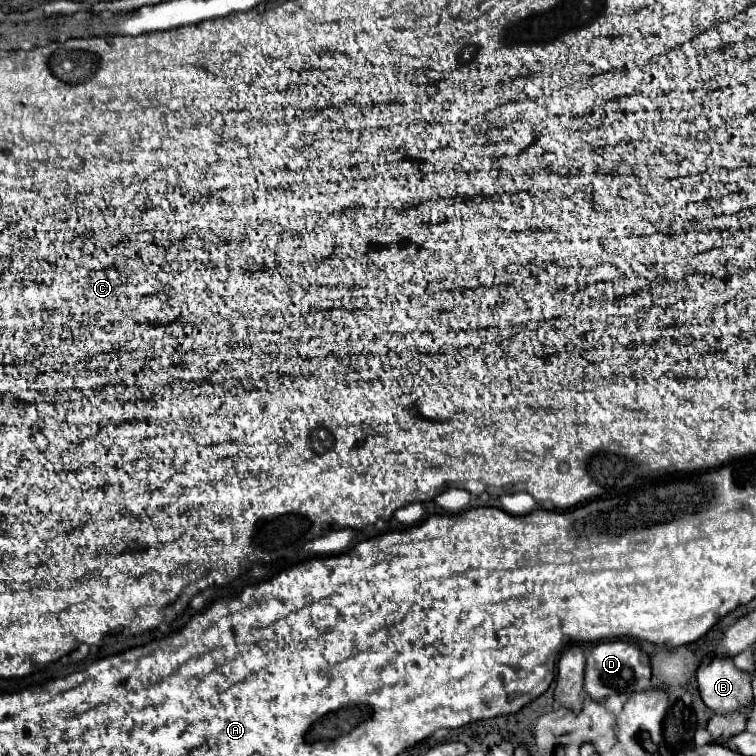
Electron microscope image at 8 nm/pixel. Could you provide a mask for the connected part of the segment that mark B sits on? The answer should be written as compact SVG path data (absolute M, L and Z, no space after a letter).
M709 659L697 667L697 685L703 703L715 713L731 713L753 705L751 675L733 665L733 659Z

